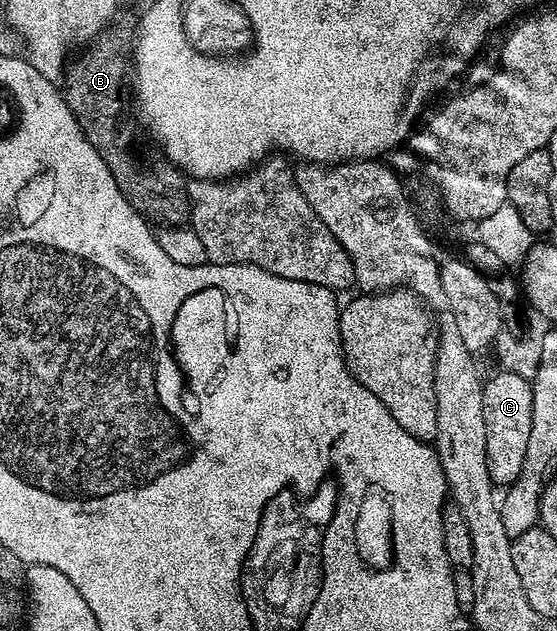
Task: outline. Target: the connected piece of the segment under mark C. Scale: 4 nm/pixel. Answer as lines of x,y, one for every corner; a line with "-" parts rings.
503,371
496,372
495,377
487,376
482,386
484,399
484,431
486,432
486,462
490,480
498,487
509,487
520,475
524,466
525,452
528,451
528,435
531,434
533,413
533,387
529,380
520,375

